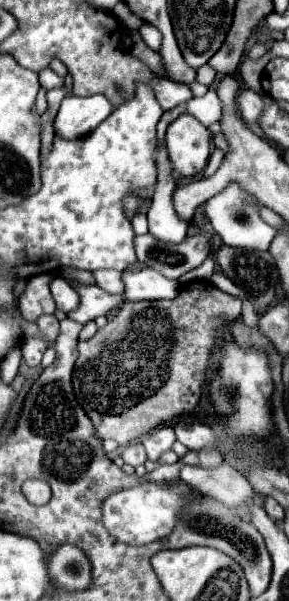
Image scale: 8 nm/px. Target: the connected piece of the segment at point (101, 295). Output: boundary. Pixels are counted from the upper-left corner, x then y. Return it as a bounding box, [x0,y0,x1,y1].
[69,279,123,325]

